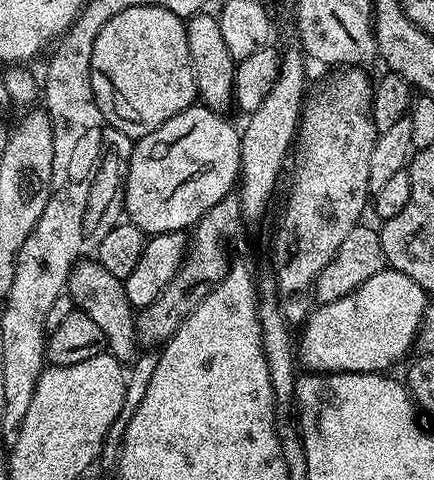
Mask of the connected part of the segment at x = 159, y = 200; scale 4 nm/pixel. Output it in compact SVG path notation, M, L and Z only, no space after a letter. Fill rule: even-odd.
M193 105L170 117L154 133L135 140L128 162L128 180L124 186L124 209L127 218L144 230L145 236L167 231L188 231L202 218L210 205L233 194L240 177L240 131L224 120L223 114L203 105Z

